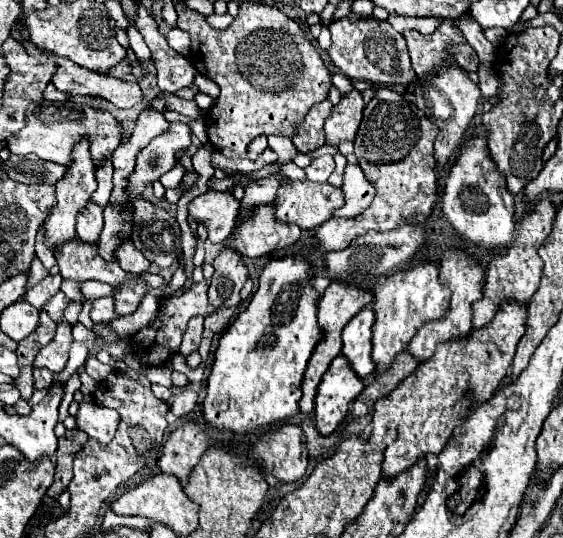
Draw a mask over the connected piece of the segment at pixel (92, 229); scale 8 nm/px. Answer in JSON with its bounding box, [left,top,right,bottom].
[78,201,104,243]

